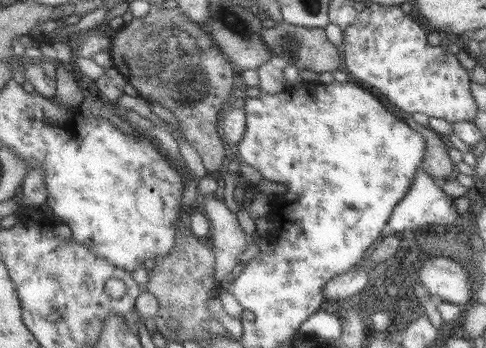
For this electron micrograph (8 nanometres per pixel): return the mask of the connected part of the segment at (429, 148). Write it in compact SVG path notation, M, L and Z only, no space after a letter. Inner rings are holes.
M400 112L400 114L404 116L403 121L407 126L423 139L423 156L419 165L421 170L424 170L434 181L446 179L452 172L452 165L454 165L447 154L448 143L430 128L419 126L412 115L406 118L404 112Z

